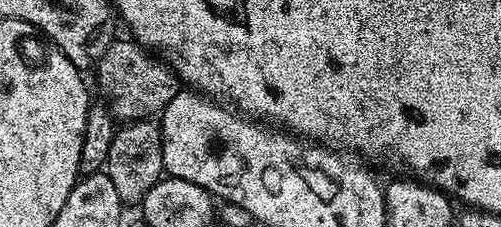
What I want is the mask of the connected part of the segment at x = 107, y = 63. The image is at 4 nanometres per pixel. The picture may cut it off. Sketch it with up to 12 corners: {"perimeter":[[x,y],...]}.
{"perimeter":[[116,37],[99,59],[119,121],[151,119],[181,80],[158,55]]}

